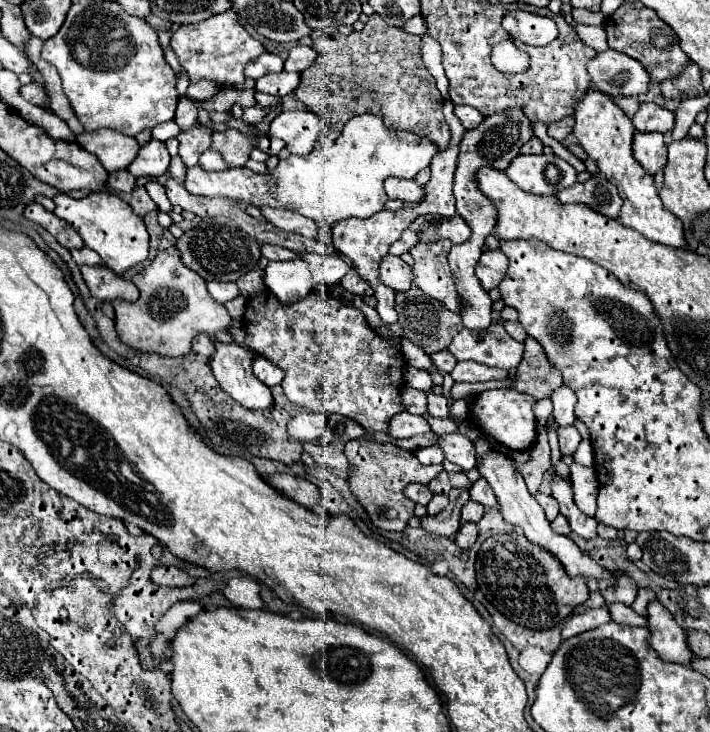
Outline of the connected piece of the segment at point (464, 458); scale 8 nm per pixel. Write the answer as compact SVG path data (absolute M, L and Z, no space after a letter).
M455 432L455 434L443 434L441 440L437 442L437 446L441 446L445 450L445 458L457 466L461 466L465 472L475 468L475 446L473 442Z

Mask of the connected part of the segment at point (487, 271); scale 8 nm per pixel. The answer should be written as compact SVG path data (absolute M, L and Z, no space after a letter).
M485 250L477 262L475 276L485 290L493 290L505 278L507 256L501 250Z

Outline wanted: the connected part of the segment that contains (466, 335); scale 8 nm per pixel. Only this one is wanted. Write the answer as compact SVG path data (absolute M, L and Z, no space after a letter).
M491 324L487 330L463 328L449 344L449 352L457 360L475 360L503 370L515 370L523 358L523 350L525 344L511 338L501 324Z

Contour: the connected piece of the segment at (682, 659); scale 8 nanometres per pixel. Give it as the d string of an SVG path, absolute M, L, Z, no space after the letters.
M659 600L649 602L647 606L647 628L649 628L649 644L661 660L665 662L677 662L677 664L689 664L693 654L687 648L685 642L685 630L673 620L671 612L661 606Z

